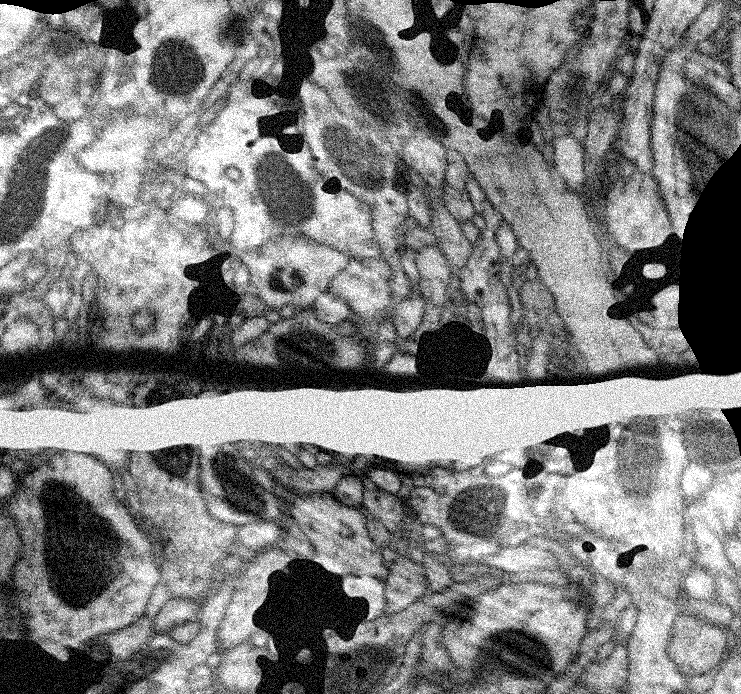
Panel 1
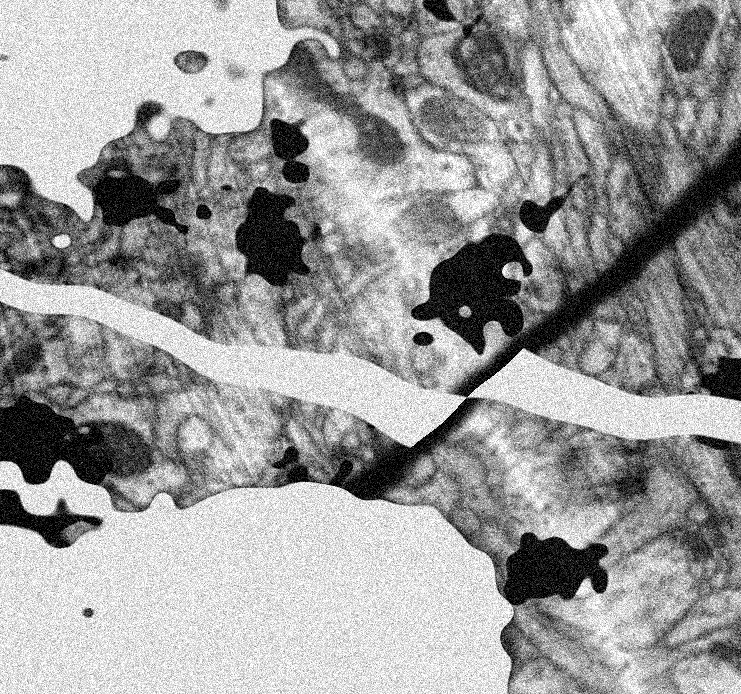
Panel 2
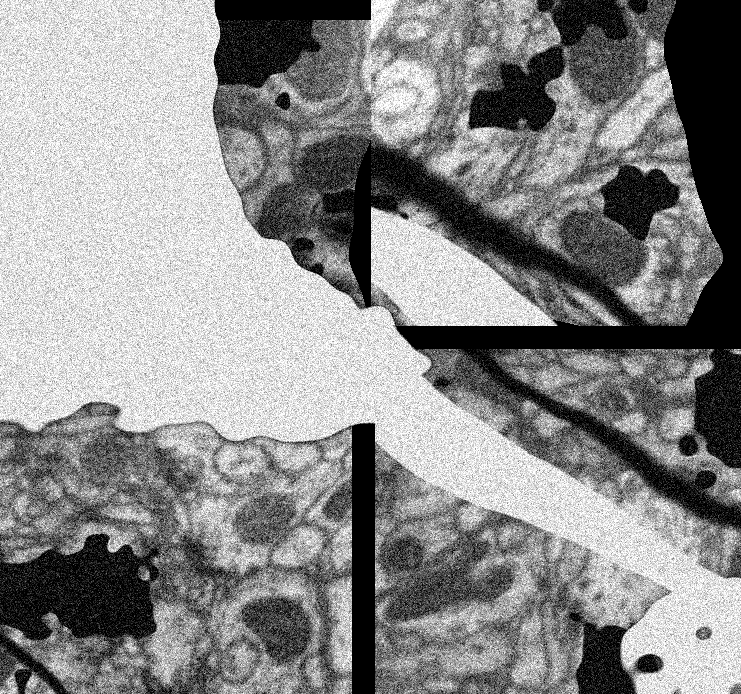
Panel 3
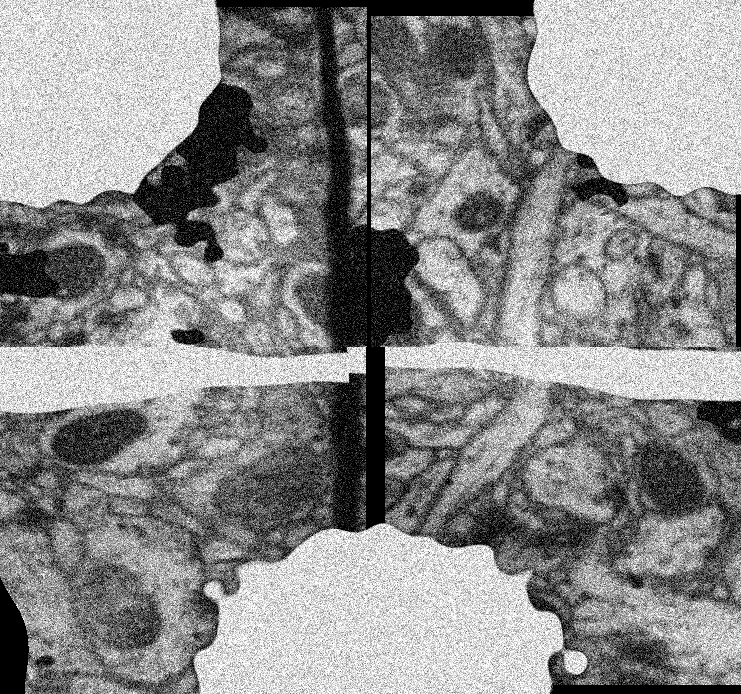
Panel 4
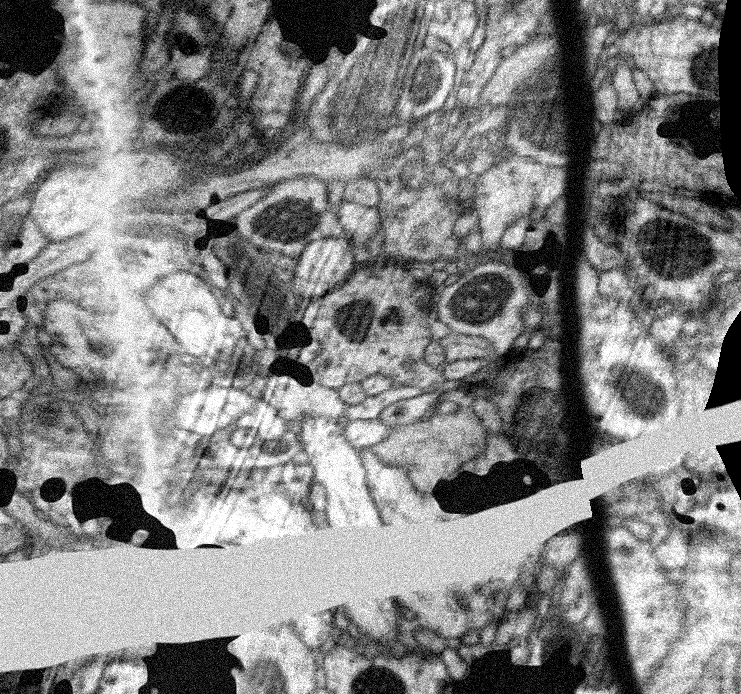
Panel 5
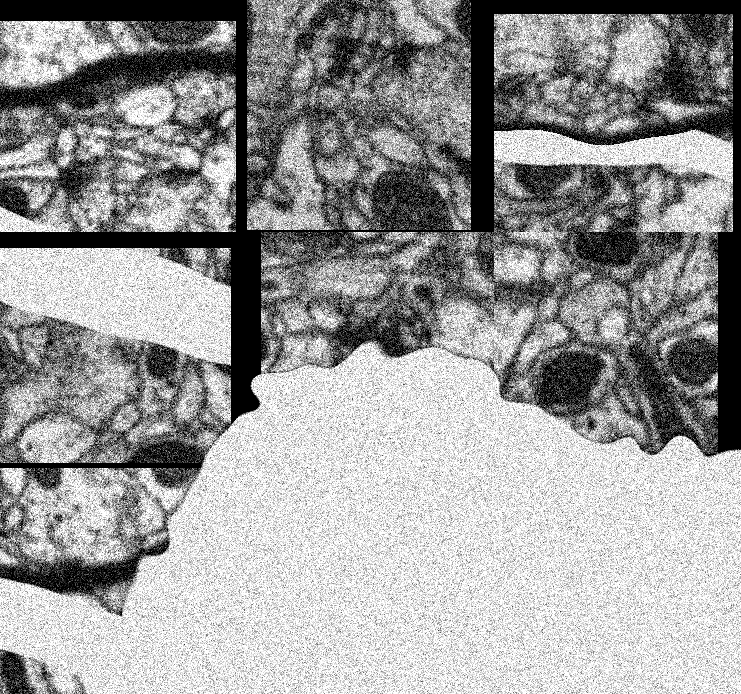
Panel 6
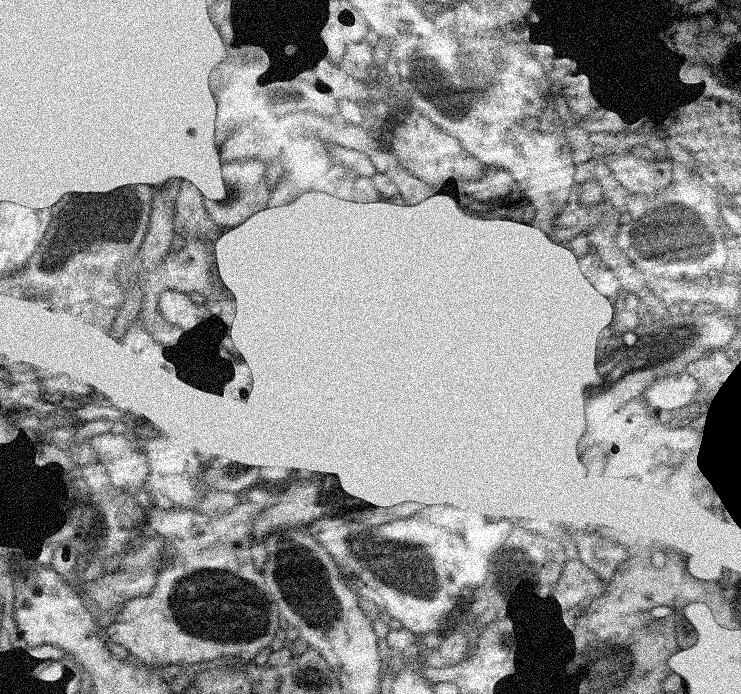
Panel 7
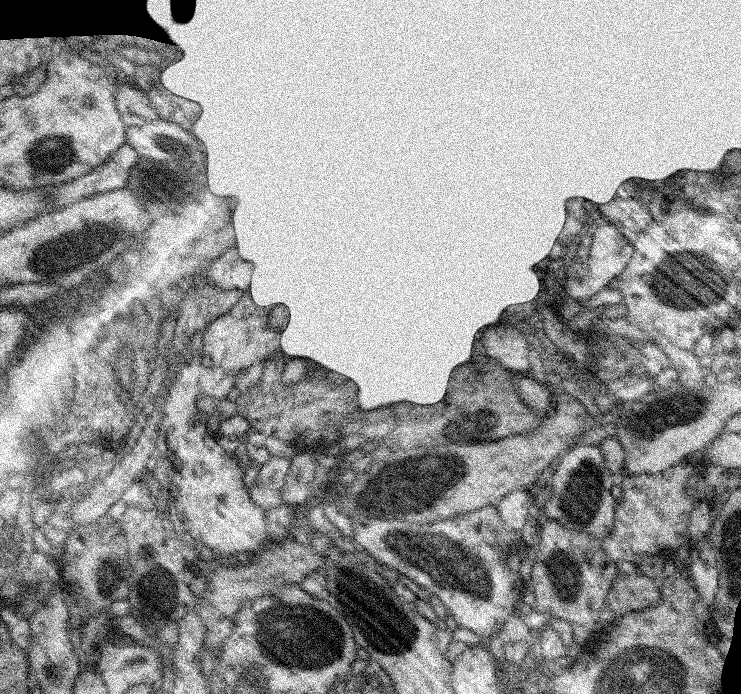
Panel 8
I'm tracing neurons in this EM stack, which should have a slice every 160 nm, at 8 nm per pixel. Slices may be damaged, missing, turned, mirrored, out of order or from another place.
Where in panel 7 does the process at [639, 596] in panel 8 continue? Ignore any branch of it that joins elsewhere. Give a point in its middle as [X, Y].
[576, 583]

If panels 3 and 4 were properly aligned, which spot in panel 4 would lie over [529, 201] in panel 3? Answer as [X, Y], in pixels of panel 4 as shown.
[738, 570]

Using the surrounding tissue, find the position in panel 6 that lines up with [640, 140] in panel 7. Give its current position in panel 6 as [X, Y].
[385, 94]

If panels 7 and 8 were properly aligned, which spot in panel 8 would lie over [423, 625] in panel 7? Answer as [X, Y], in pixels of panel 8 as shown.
[482, 623]

